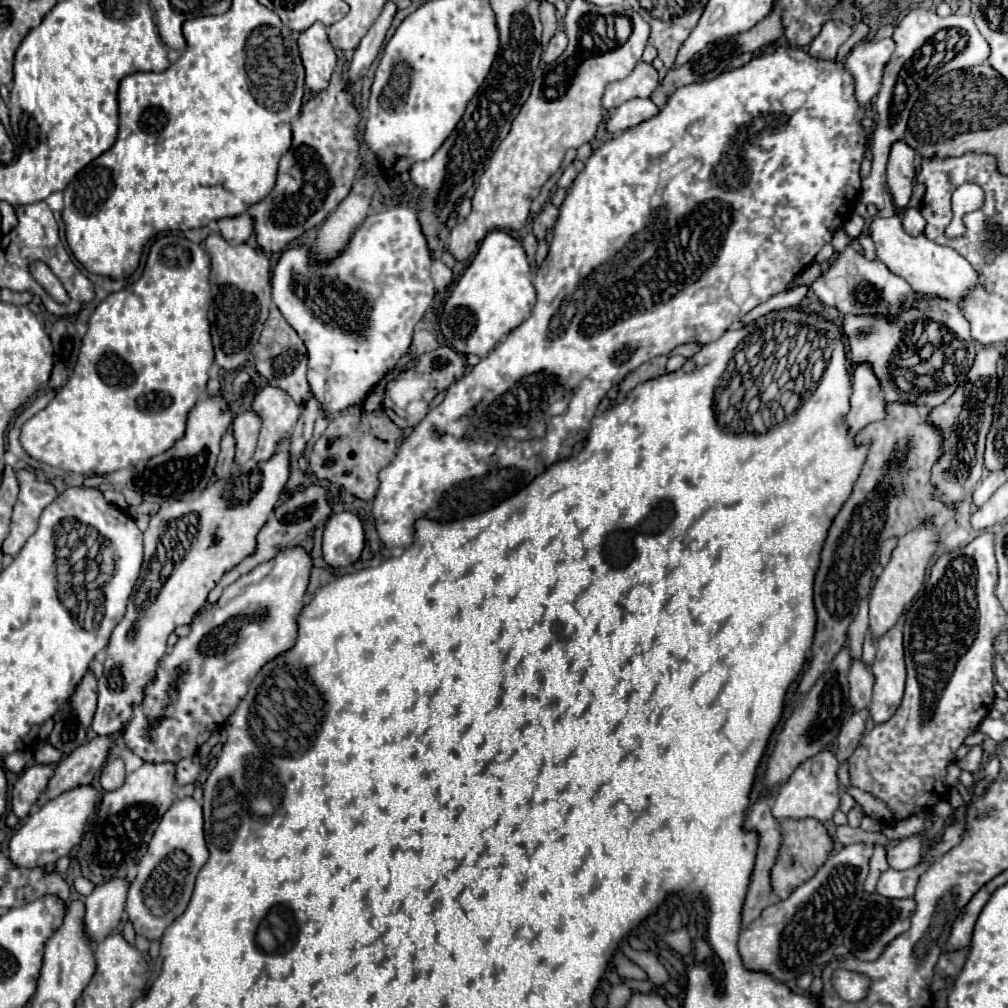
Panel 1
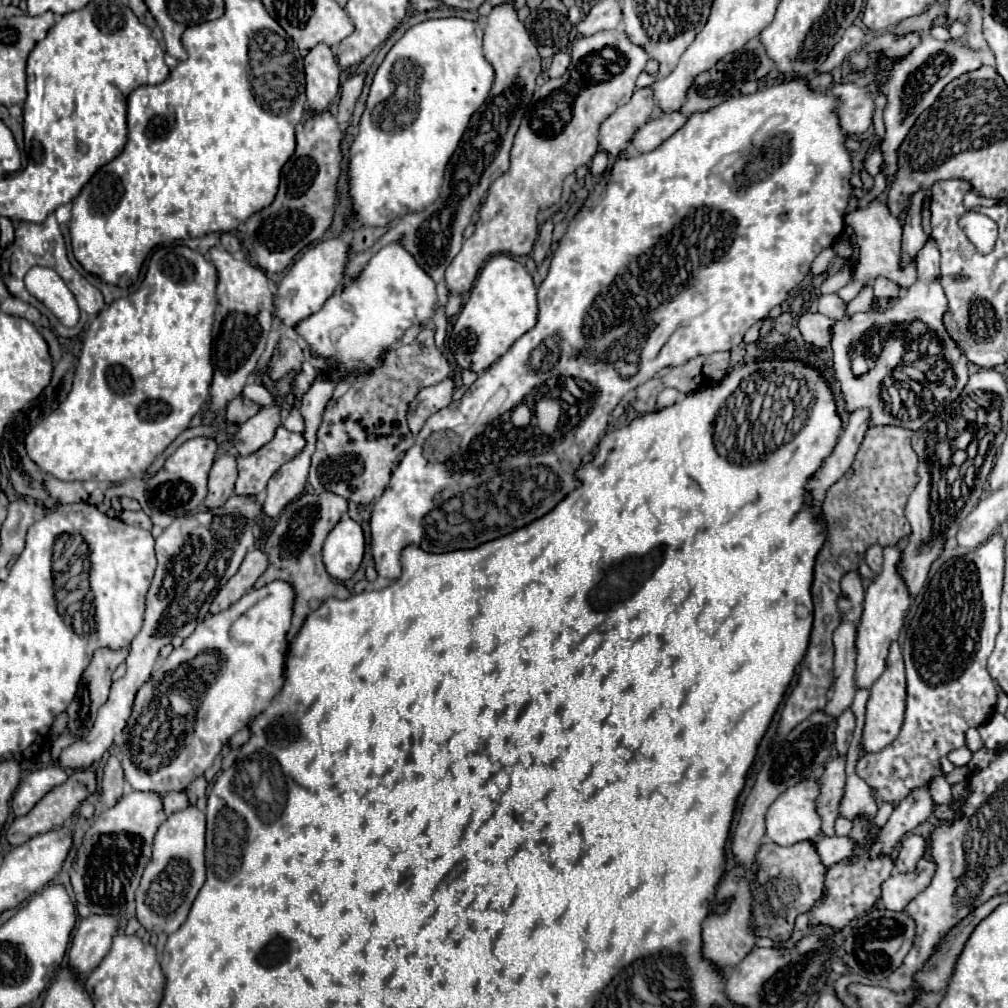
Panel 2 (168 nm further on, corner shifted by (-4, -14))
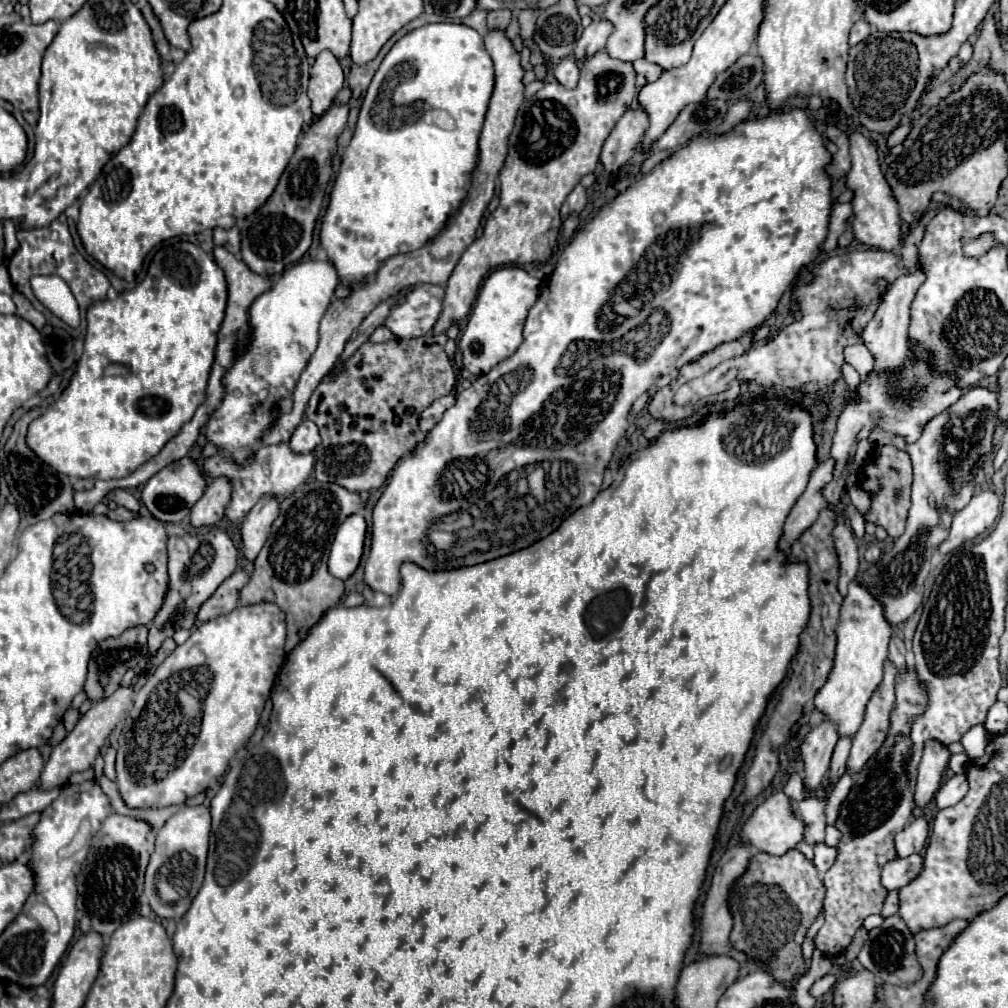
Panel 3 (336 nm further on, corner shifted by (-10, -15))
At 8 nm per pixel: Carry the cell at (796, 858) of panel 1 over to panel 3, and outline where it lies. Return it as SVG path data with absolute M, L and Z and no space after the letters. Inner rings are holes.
M792 848L784 856L768 856L764 852L754 852L748 862L746 872L734 882L734 886L730 890L730 898L728 898L728 908L730 908L732 920L734 920L734 928L730 934L732 948L736 948L736 950L744 952L748 958L760 962L766 972L772 972L772 976L776 976L776 980L780 980L780 984L788 984L788 988L792 988L792 982L806 972L800 946L802 946L802 940L804 940L810 924L816 920L816 916L822 908L824 894L826 894L826 888L820 882L814 864L808 862L804 858L804 854L800 854L798 850Z

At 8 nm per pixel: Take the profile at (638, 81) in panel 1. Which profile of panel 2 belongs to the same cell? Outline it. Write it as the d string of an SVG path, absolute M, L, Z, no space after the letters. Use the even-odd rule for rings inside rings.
M650 87L636 89L632 99L626 105L618 107L602 123L602 127L600 127L600 147L610 157L616 159L628 147L630 135L650 119L654 105L656 105L654 91Z

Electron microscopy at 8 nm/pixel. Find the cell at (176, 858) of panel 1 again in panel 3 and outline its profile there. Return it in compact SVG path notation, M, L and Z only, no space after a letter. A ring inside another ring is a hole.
M184 806L156 834L156 850L146 868L144 894L152 910L162 918L180 918L190 908L204 880L210 840L210 810L206 806Z

